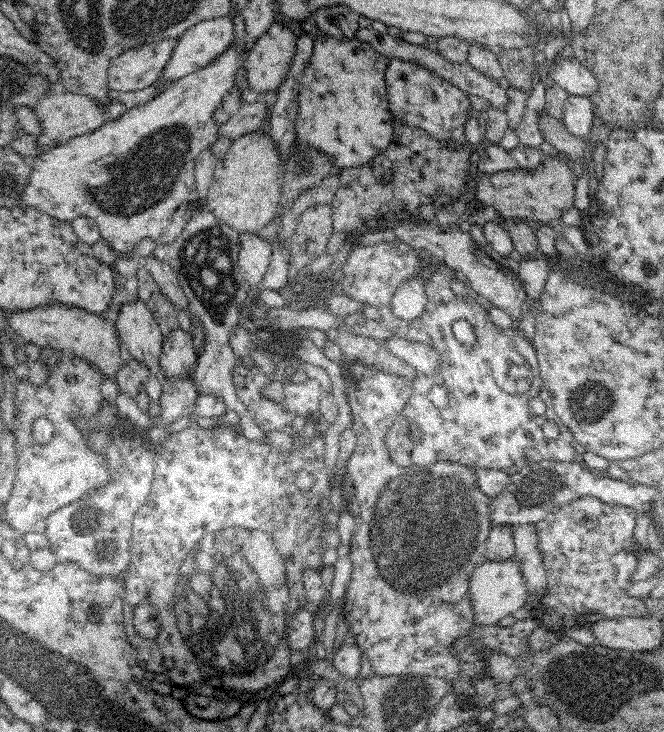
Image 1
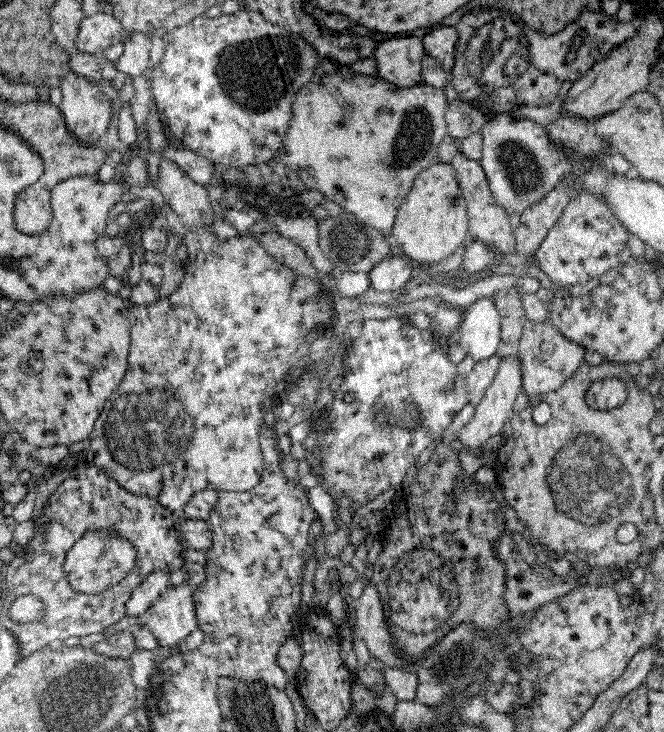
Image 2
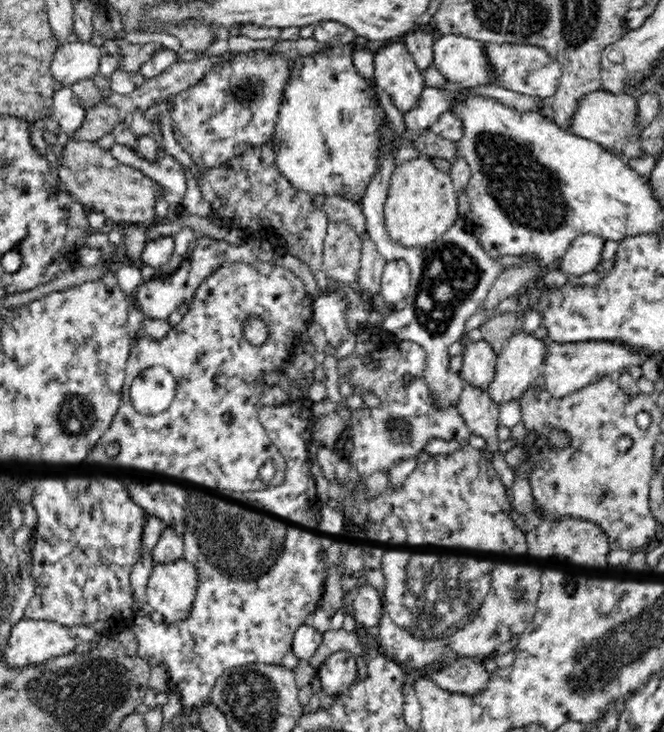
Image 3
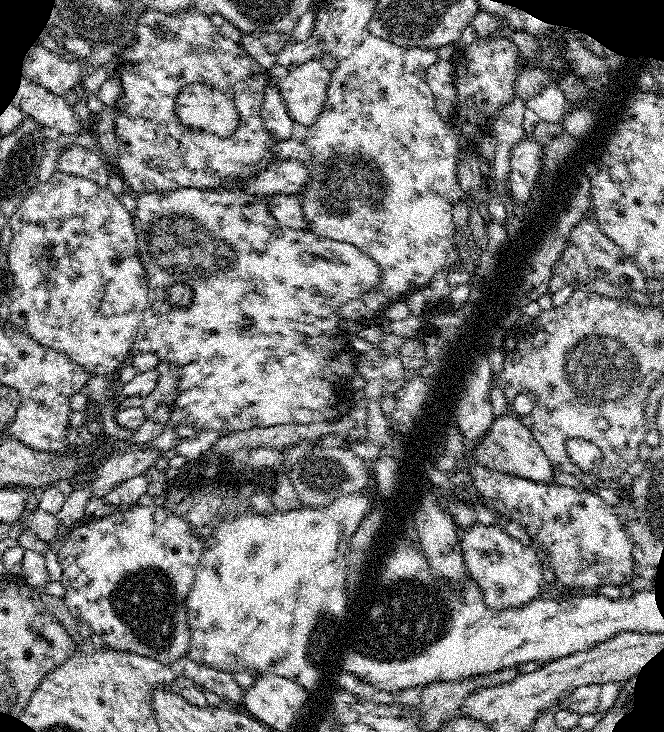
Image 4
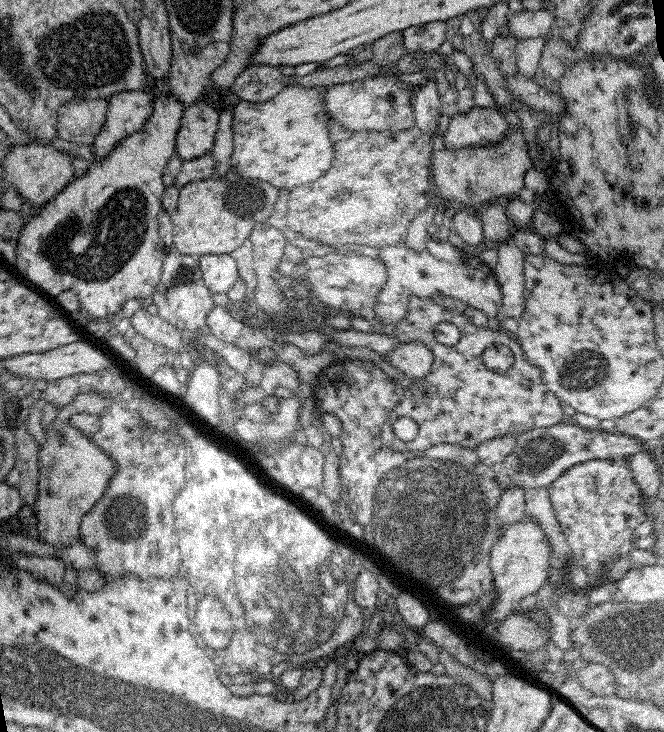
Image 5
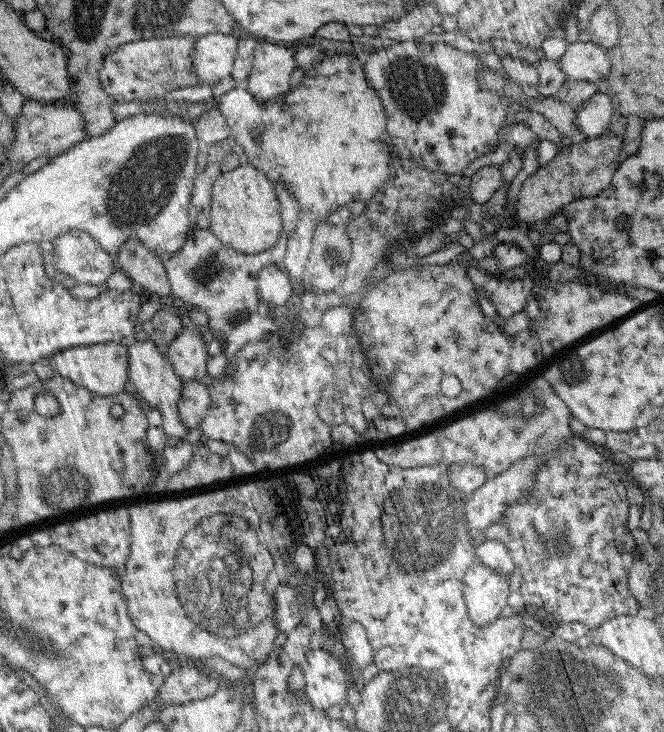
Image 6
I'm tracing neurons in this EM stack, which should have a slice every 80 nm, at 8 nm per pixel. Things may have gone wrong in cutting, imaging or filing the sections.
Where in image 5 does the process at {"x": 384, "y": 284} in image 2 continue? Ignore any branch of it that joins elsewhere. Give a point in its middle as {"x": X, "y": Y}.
{"x": 219, "y": 272}

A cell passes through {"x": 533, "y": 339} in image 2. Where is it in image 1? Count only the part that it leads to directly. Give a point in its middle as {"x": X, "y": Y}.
{"x": 72, "y": 330}

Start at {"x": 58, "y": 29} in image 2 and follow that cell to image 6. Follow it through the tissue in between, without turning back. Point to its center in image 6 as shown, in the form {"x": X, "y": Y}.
{"x": 604, "y": 26}

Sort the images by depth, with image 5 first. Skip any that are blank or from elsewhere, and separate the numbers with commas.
5, 1, 3, 6, 4, 2

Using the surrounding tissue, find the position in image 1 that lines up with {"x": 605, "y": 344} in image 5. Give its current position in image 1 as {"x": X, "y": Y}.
{"x": 621, "y": 379}

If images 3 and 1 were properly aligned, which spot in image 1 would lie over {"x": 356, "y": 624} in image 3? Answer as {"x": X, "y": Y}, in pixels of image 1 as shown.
{"x": 305, "y": 650}

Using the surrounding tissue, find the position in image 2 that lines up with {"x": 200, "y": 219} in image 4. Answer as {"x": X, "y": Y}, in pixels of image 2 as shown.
{"x": 143, "y": 464}

